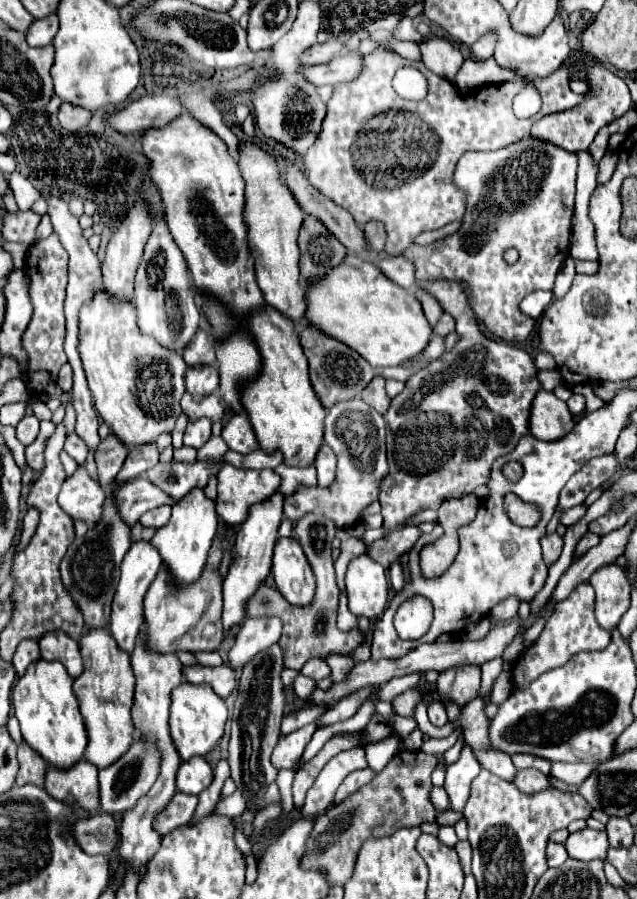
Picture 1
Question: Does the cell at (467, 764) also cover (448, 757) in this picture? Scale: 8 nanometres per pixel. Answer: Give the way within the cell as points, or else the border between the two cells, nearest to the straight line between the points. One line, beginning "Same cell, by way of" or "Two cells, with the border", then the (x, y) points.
Two cells, with the border (446, 769), (449, 766), (451, 766), (451, 764), (457, 762), (459, 756), (461, 756), (461, 750), (463, 749), (463, 746), (465, 746), (466, 743)

